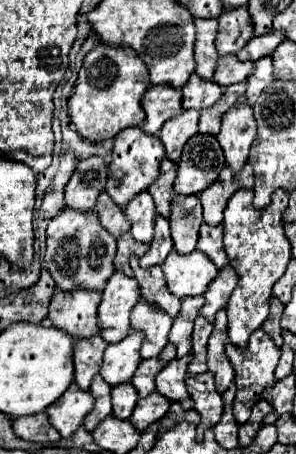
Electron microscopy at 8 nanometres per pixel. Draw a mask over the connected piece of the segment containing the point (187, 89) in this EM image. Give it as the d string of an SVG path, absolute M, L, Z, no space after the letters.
M192 73L188 83L182 87L182 107L184 109L208 109L212 107L224 93L224 87L220 87L214 81L200 79L200 75Z

